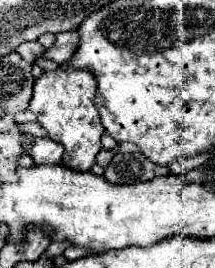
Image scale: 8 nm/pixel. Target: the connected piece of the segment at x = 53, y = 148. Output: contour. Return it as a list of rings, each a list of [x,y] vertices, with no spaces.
[[[33,137],[27,153],[33,157],[35,165],[55,165],[61,161],[63,147],[53,143],[49,137]]]

